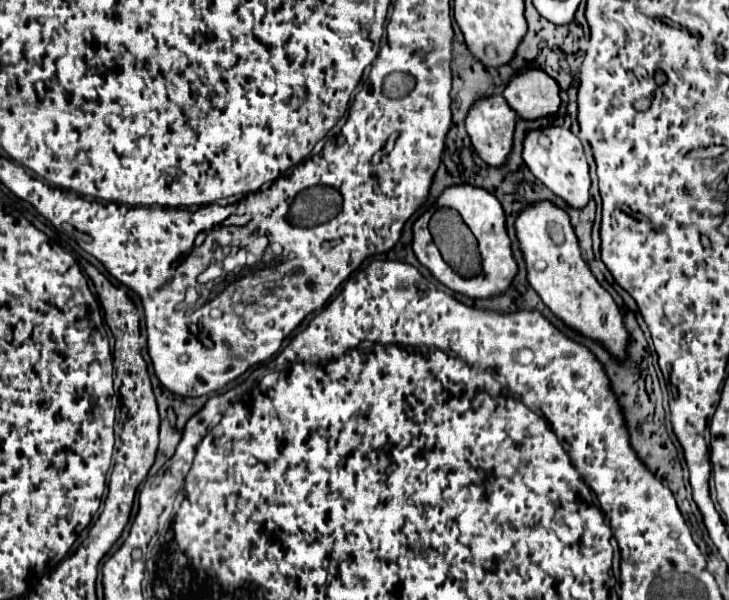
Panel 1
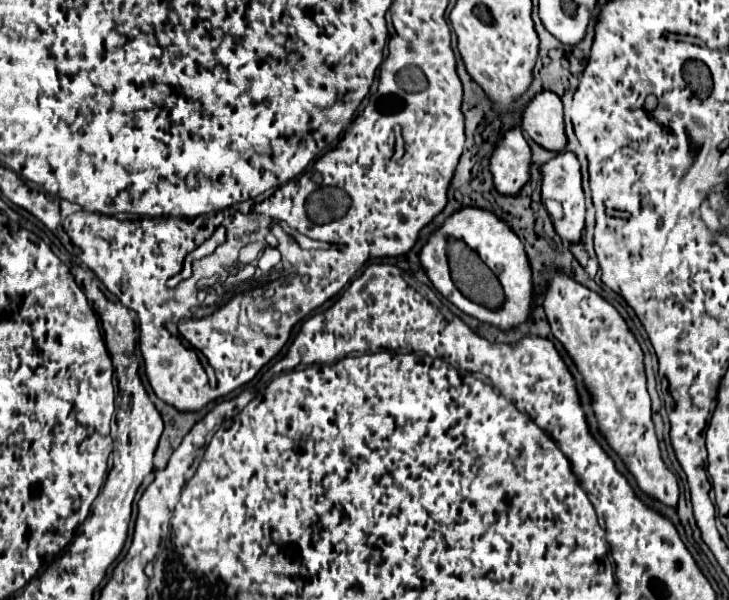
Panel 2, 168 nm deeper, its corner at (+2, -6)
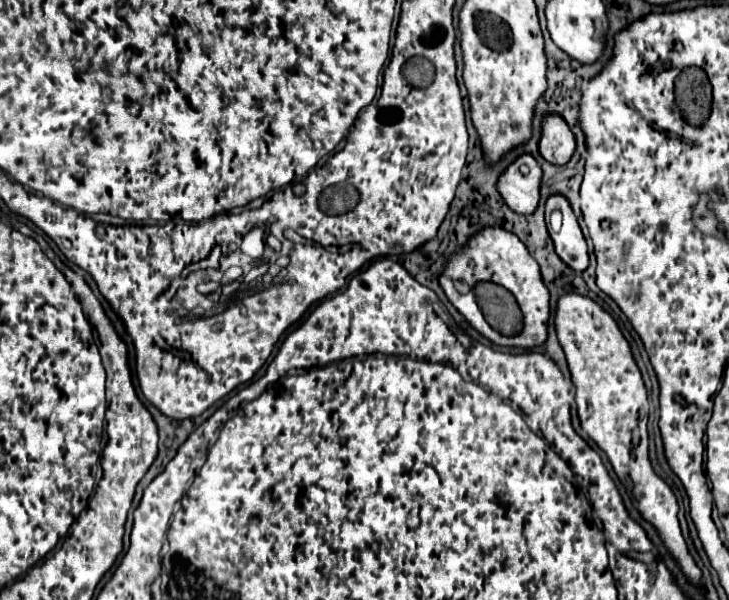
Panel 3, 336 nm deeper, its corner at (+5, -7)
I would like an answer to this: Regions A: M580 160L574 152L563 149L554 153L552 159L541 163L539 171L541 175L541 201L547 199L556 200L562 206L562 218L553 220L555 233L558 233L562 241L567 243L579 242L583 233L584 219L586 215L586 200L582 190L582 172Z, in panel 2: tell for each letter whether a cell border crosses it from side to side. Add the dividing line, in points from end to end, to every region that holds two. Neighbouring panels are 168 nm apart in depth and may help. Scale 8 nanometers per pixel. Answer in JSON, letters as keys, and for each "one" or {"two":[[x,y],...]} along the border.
{"A":"one"}

